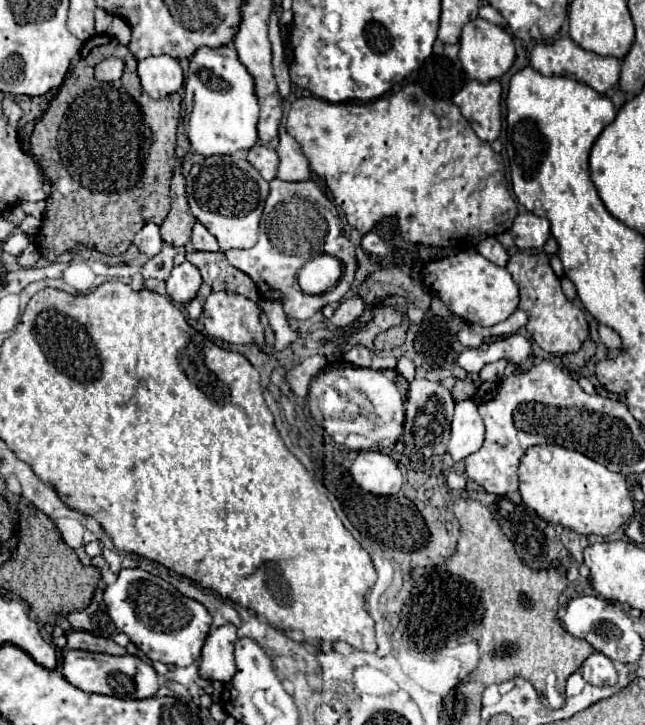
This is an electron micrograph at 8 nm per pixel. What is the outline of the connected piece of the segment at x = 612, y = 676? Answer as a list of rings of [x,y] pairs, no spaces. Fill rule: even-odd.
[[[592,652],[584,660],[580,674],[592,686],[614,686],[616,684],[616,668],[612,660],[600,652]]]

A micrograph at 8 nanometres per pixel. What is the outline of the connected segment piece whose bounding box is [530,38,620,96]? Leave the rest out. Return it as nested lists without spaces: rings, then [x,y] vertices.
[[[560,38],[554,44],[538,44],[532,50],[530,66],[536,72],[544,74],[544,76],[572,76],[578,82],[590,86],[592,90],[596,90],[598,94],[604,94],[604,96],[612,88],[616,88],[614,84],[618,84],[618,80],[620,80],[620,60],[616,60],[616,58],[602,58],[602,56],[596,56],[592,52],[586,52],[580,46],[576,46],[570,38]]]

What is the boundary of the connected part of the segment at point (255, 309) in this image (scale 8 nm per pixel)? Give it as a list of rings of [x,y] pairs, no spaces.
[[[212,292],[206,302],[204,302],[204,314],[200,318],[200,322],[206,328],[206,334],[210,338],[228,342],[228,344],[256,344],[256,346],[264,346],[266,336],[264,336],[264,326],[260,322],[260,302],[248,300],[240,294],[232,294],[232,292]]]

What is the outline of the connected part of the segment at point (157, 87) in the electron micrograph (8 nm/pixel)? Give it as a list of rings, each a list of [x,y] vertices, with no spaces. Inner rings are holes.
[[[150,56],[138,62],[138,78],[142,90],[150,98],[166,98],[184,86],[184,72],[172,56]]]

